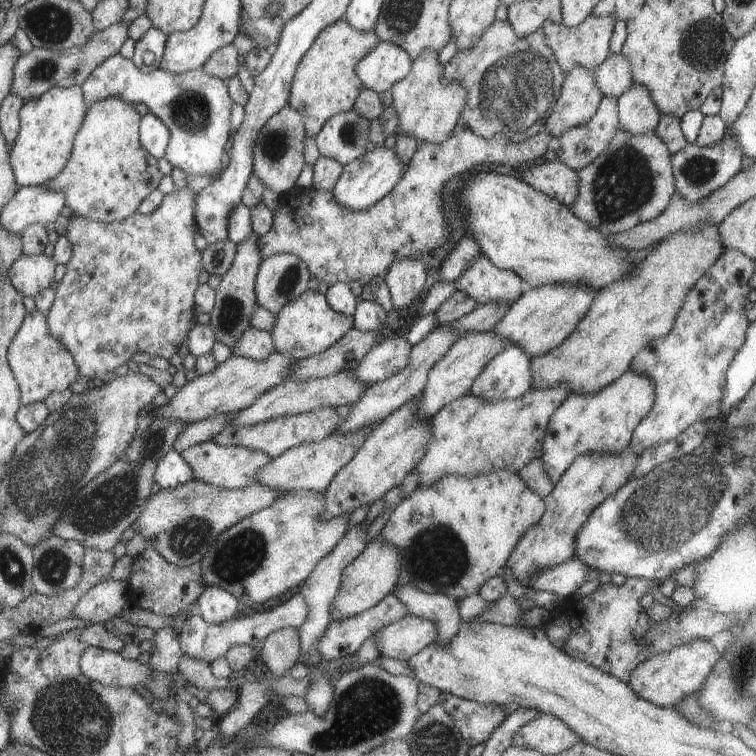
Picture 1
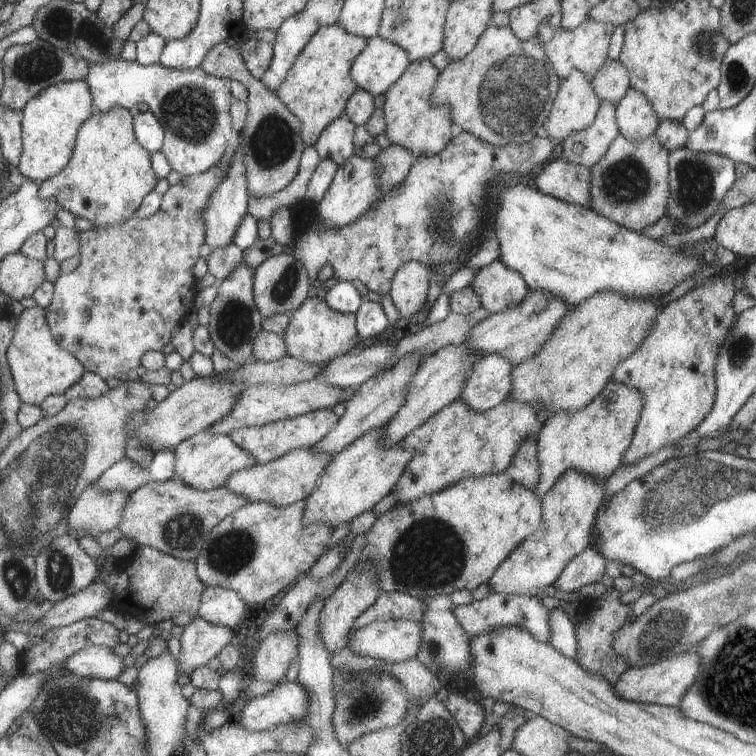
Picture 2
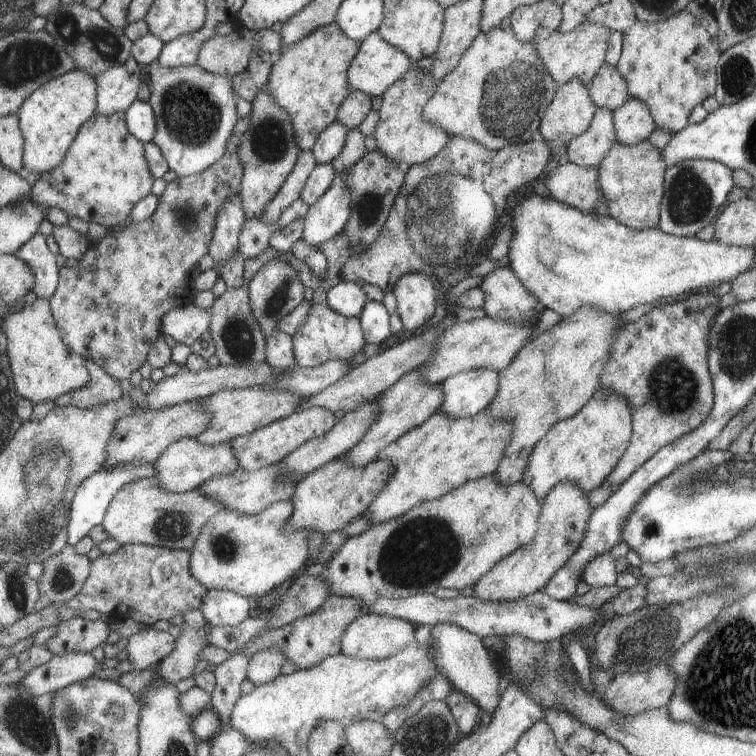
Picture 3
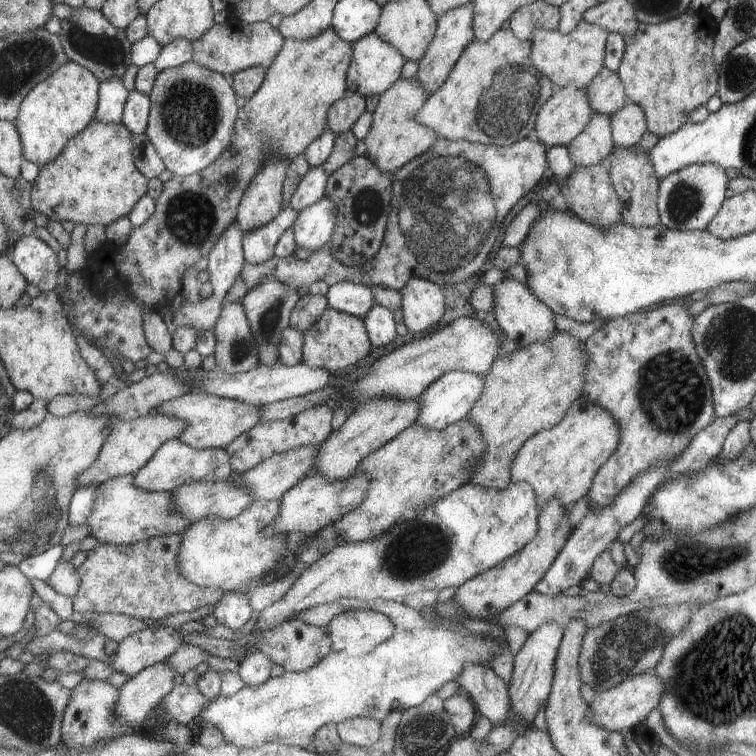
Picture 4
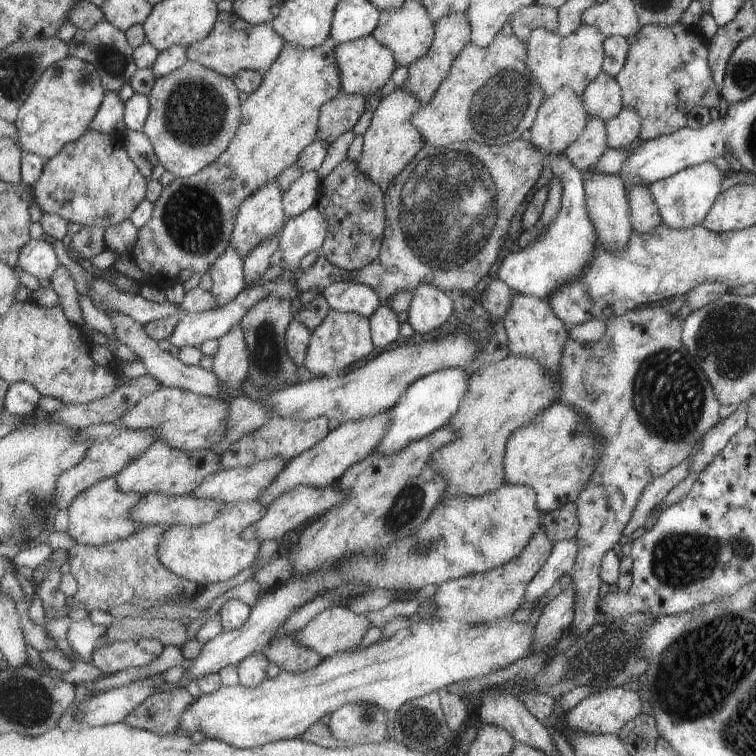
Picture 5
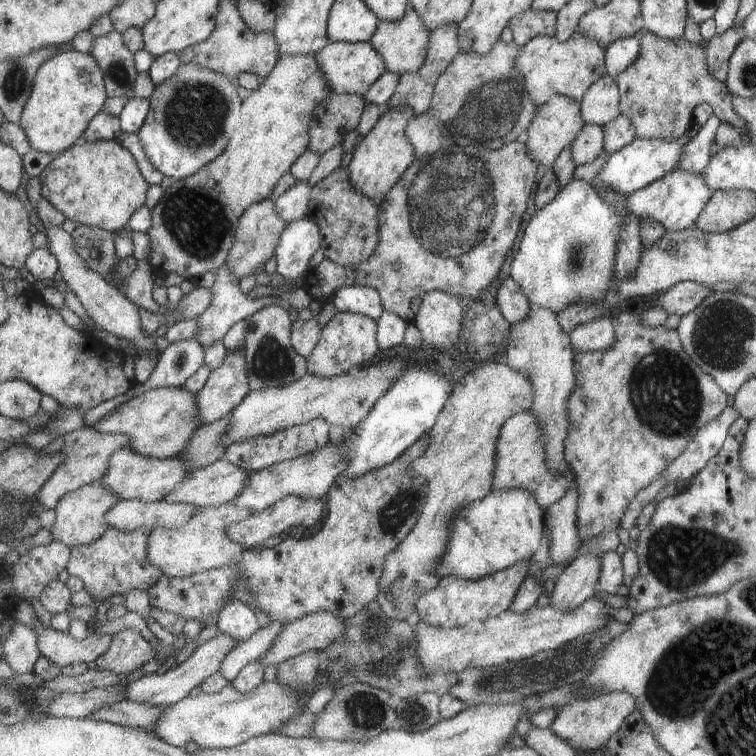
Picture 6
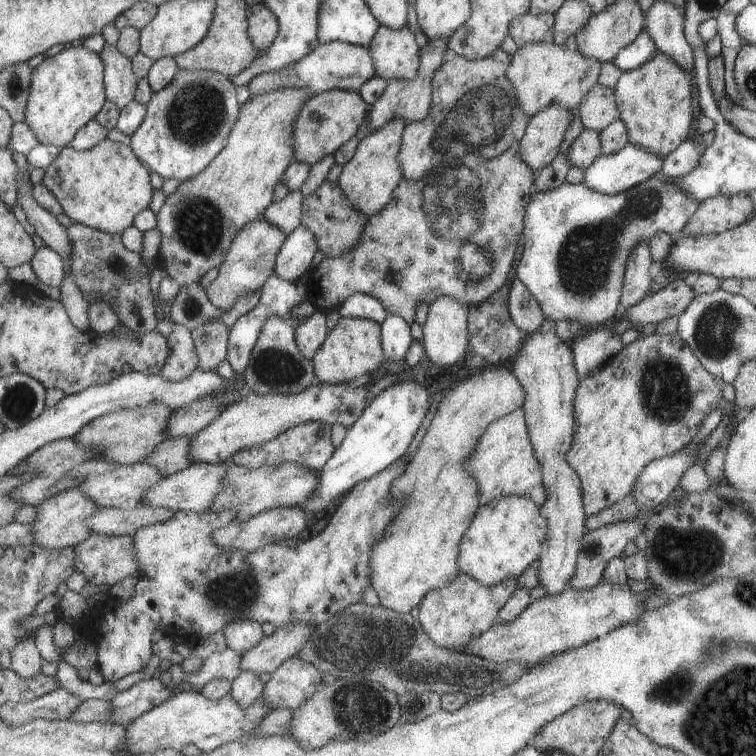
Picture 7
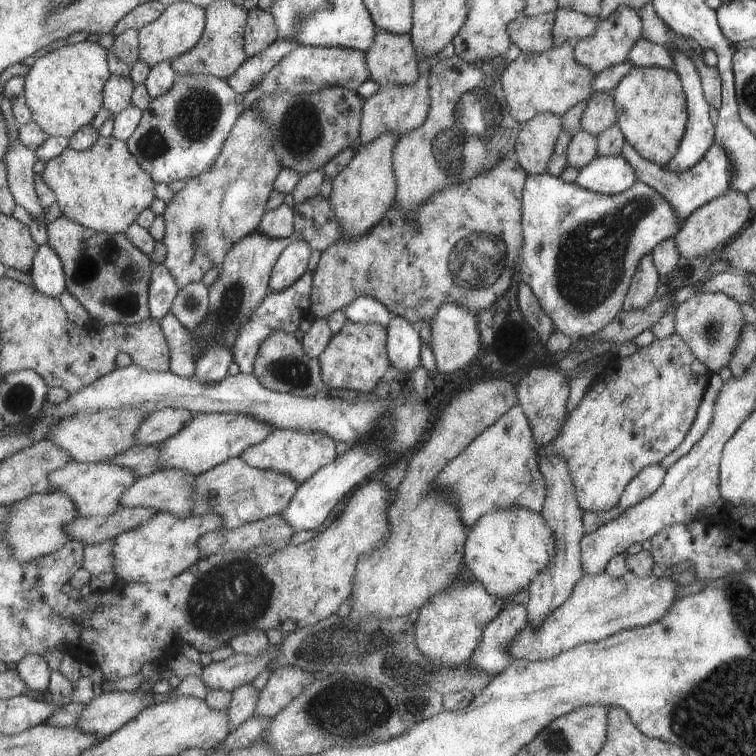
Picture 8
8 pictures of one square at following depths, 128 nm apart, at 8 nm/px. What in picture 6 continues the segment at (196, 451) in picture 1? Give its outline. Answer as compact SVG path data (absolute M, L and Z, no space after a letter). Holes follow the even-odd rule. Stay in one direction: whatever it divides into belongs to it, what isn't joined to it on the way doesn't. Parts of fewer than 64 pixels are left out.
M123 446L113 453L111 460L108 460L108 470L100 479L100 483L115 493L120 500L160 501L173 491L191 470L195 470L195 468L188 468L185 457L167 457L164 459L144 457L136 453L131 447Z

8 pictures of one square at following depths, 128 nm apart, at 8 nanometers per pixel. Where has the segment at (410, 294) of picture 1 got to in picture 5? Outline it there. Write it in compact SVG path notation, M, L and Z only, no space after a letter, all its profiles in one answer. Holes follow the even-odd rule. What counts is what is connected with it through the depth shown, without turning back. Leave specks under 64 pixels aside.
M421 283L414 288L409 306L407 321L415 336L436 329L452 314L453 301L449 300L442 289Z

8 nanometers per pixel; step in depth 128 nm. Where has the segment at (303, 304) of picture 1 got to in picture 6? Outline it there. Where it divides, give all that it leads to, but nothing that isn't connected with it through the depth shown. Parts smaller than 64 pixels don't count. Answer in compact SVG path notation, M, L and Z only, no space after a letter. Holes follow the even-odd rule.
M336 311L329 322L321 327L319 338L313 350L306 357L308 372L320 377L331 378L352 371L354 367L367 362L373 354L379 351L376 334L377 321L371 317Z

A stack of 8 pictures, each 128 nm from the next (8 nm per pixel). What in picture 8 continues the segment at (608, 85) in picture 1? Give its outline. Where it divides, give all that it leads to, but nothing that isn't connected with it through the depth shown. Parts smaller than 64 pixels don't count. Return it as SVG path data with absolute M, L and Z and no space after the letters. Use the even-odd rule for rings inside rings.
M592 91L580 116L580 128L598 135L616 122L617 112L611 92Z

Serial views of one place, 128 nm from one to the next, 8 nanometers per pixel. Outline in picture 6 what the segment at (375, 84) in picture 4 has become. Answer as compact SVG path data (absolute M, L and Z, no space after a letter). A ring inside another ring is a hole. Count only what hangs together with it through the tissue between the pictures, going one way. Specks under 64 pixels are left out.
M333 41L327 43L314 56L324 79L327 80L328 90L334 93L353 93L363 96L369 86L385 71L382 56L372 48L369 41L356 43Z

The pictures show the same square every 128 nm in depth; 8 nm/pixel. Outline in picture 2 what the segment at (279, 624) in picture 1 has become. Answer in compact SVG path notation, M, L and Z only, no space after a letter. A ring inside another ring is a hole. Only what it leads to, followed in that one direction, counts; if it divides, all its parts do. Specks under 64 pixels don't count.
M195 616L182 628L178 639L181 648L176 661L178 671L186 672L189 676L194 668L205 665L223 646L229 644L235 631L234 628L209 624Z

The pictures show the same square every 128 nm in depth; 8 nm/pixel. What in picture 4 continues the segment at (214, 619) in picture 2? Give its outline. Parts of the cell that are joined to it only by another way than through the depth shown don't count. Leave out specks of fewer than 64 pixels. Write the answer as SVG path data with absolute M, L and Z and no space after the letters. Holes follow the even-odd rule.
M235 592L223 593L213 607L212 614L220 625L237 630L244 630L249 624L249 596L247 594L235 594Z

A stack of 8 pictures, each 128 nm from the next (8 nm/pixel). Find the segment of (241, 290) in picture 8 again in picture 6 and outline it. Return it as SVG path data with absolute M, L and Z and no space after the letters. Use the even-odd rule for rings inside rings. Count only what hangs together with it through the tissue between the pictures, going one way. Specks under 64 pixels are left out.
M267 197L259 202L251 203L245 211L242 212L238 220L238 228L234 234L233 246L229 250L229 257L226 259L226 265L239 280L247 273L252 273L261 269L266 260L274 255L275 247L278 246L278 240L285 230L285 222L276 211L275 202ZM194 286L186 295L183 295L178 303L172 305L172 309L166 313L152 313L148 308L137 307L140 314L141 328L149 335L154 336L155 330L161 324L171 326L174 322L185 318L193 318L205 310L210 303L210 289Z

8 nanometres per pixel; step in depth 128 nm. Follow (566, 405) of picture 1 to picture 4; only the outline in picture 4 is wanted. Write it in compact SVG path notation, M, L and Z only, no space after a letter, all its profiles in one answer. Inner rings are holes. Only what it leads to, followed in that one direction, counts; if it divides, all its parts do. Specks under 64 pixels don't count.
M579 396L557 424L530 436L522 444L512 461L510 482L530 484L539 510L549 499L557 499L562 507L570 508L590 490L599 468L615 452L619 434L618 424L607 409Z

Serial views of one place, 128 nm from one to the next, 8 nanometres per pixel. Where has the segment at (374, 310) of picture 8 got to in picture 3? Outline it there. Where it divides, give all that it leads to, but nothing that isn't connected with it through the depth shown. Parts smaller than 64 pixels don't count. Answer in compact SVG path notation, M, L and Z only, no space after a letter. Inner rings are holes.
M339 281L326 290L325 302L331 309L346 317L358 317L368 301L366 293L351 281Z

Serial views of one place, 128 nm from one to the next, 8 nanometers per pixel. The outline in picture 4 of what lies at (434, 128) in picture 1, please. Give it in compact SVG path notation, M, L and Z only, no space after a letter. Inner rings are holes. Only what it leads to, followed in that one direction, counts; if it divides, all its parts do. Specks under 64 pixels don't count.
M415 76L399 78L391 86L383 91L379 97L375 110L372 112L372 125L365 135L363 142L367 147L366 155L375 163L375 166L383 173L394 173L416 156L423 155L437 140L436 132L425 125L419 124L416 119L418 110L429 98L429 94L423 84Z

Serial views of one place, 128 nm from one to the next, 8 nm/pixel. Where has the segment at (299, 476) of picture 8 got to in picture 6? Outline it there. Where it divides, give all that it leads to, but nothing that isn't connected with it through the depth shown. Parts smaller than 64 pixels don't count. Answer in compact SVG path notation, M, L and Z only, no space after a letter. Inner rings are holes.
M320 418L311 419L306 423L293 425L268 435L249 437L248 439L231 443L224 448L221 458L248 472L258 471L272 464L317 450L319 447L327 444L327 438L329 438L327 430L329 430L329 426L327 426L326 420Z

